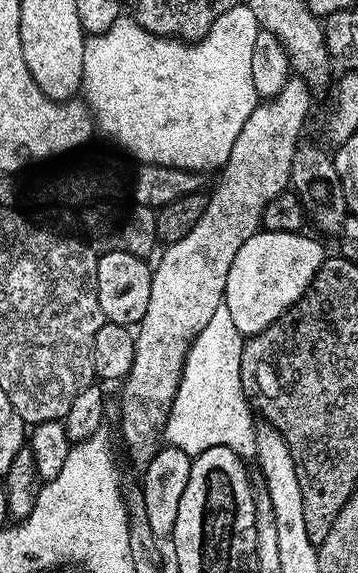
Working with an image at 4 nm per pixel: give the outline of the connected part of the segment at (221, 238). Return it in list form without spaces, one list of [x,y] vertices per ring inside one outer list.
[[[297,75],[290,77],[279,94],[259,103],[252,115],[248,115],[248,123],[240,127],[240,135],[236,143],[232,143],[232,155],[224,161],[226,170],[222,173],[222,182],[215,187],[214,195],[212,193],[209,196],[206,209],[200,215],[196,227],[192,227],[192,231],[188,231],[184,239],[169,242],[158,261],[158,266],[153,266],[154,278],[152,295],[148,299],[148,311],[143,315],[136,333],[136,359],[125,378],[130,393],[122,397],[122,441],[126,444],[131,459],[139,461],[142,465],[148,464],[149,461],[151,464],[160,452],[166,419],[170,415],[170,405],[178,394],[186,353],[190,350],[191,341],[206,326],[214,310],[223,308],[228,271],[232,271],[232,259],[236,259],[236,251],[240,251],[240,247],[244,247],[244,243],[248,243],[248,239],[252,239],[252,235],[263,228],[264,218],[270,206],[274,204],[276,195],[287,192],[291,184],[293,161],[309,113],[310,89]]]

